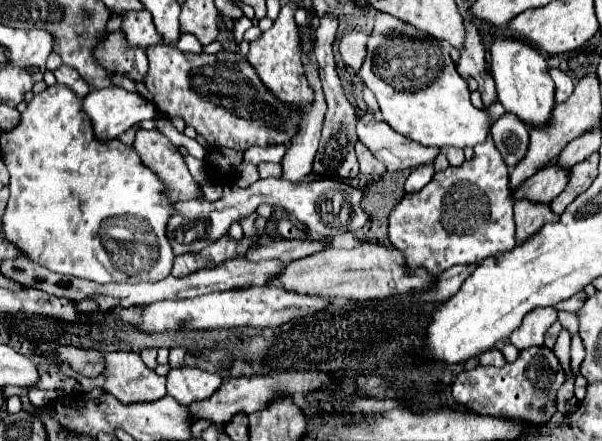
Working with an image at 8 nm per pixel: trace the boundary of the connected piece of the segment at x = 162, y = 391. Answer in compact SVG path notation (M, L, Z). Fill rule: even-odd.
M105 353L105 359L109 361L109 373L105 373L105 377L97 377L97 381L85 381L85 377L77 377L71 369L65 369L65 365L61 367L63 373L75 377L83 391L91 391L95 387L101 387L105 389L105 393L111 393L113 397L117 397L123 405L131 405L131 403L151 403L151 401L157 401L161 397L167 395L167 389L165 389L165 377L157 375L153 369L149 369L139 353Z

